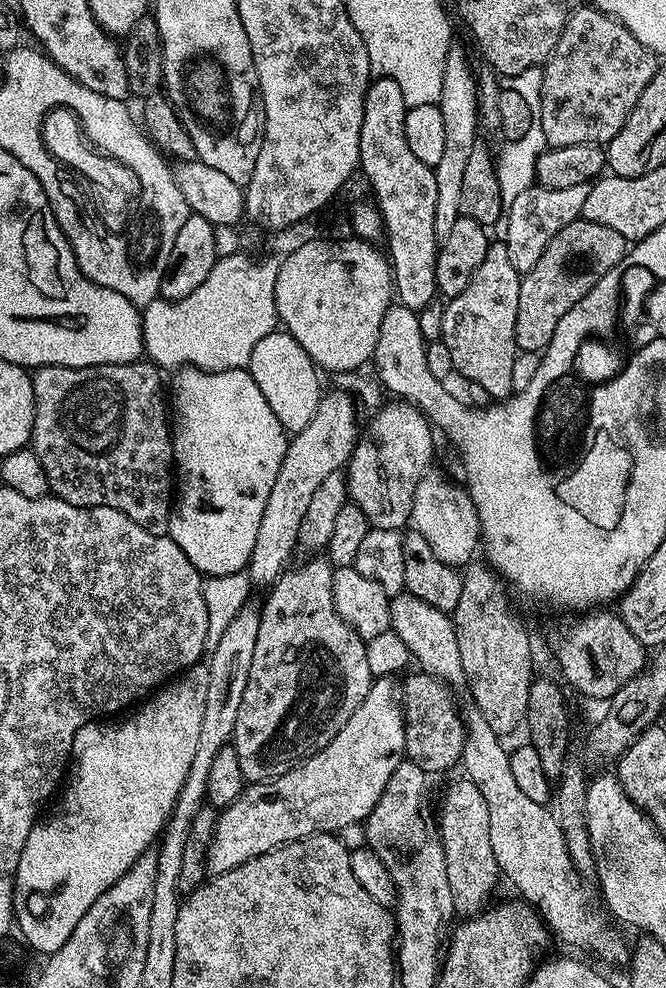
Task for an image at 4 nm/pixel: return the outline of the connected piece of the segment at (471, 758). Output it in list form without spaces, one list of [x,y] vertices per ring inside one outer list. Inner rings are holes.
[[[405,591],[391,597],[391,601],[391,631],[396,632],[398,638],[402,638],[402,642],[406,642],[409,657],[415,663],[417,660],[420,663],[419,667],[428,675],[444,681],[455,695],[460,716],[464,720],[464,745],[460,764],[462,769],[464,768],[463,775],[466,779],[474,782],[474,786],[478,786],[478,791],[482,793],[482,798],[486,798],[486,811],[490,813],[490,847],[494,850],[494,858],[498,858],[501,877],[505,881],[509,880],[524,895],[521,897],[536,908],[555,939],[557,936],[562,943],[569,944],[572,948],[581,948],[582,951],[589,952],[590,955],[597,956],[608,964],[627,965],[630,960],[630,944],[624,941],[623,934],[619,932],[621,929],[603,911],[596,912],[591,898],[588,897],[588,888],[584,885],[587,884],[585,877],[581,876],[574,866],[570,850],[566,850],[566,838],[562,838],[562,830],[552,817],[551,807],[544,805],[543,808],[536,796],[526,794],[526,790],[518,786],[517,769],[514,764],[512,768],[512,760],[508,757],[503,742],[500,741],[503,740],[501,733],[496,732],[494,726],[486,722],[482,710],[478,710],[472,691],[468,689],[466,670],[462,670],[462,657],[458,651],[458,638],[454,634],[451,615],[430,606],[428,602],[422,602],[422,598],[414,598]]]

